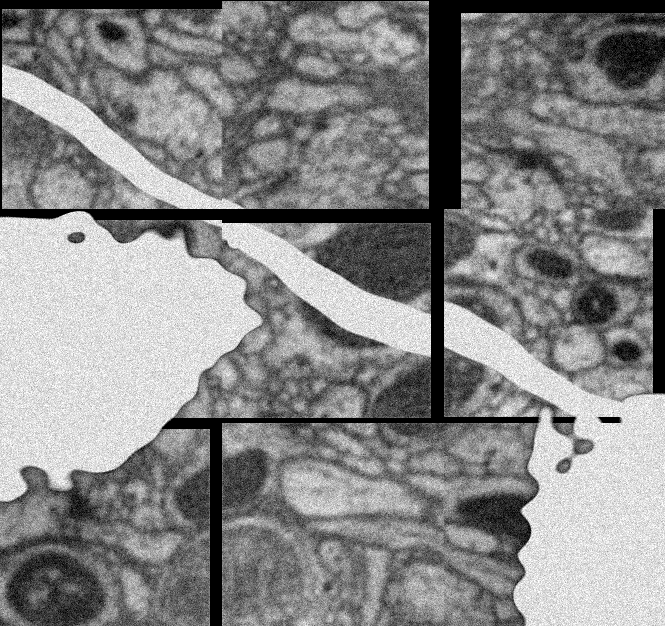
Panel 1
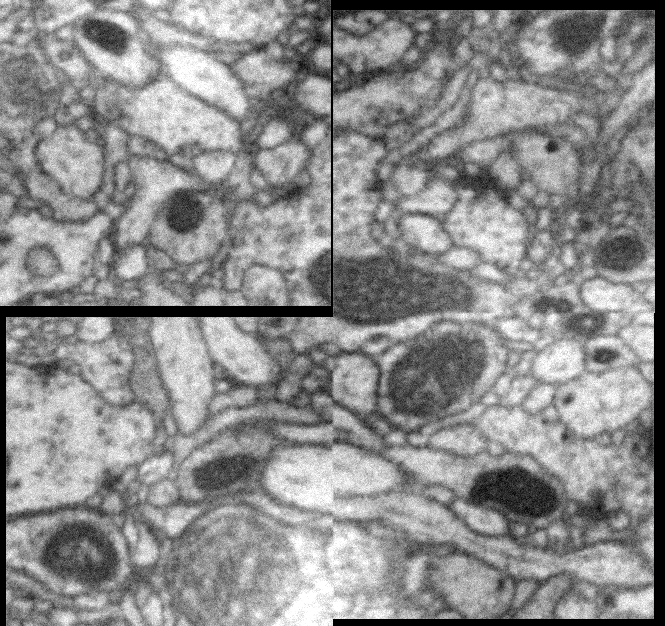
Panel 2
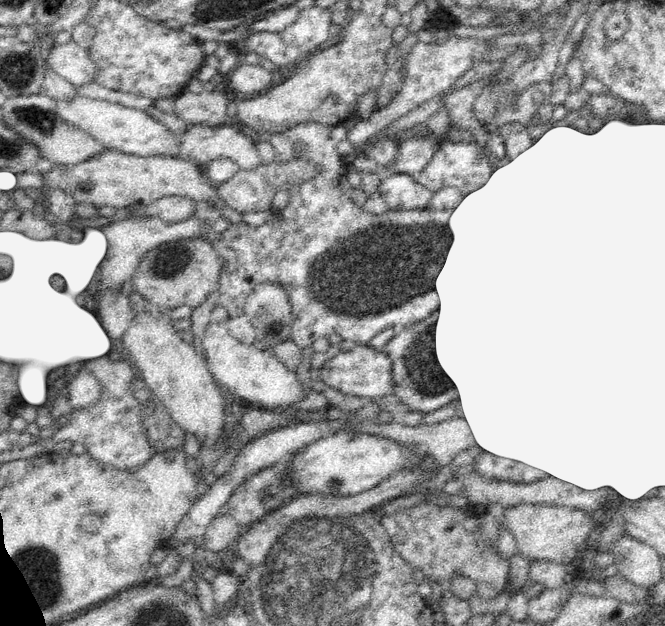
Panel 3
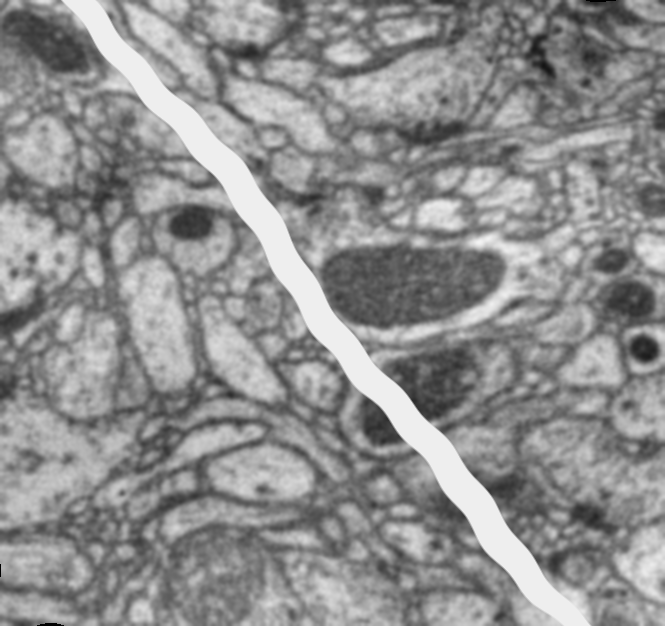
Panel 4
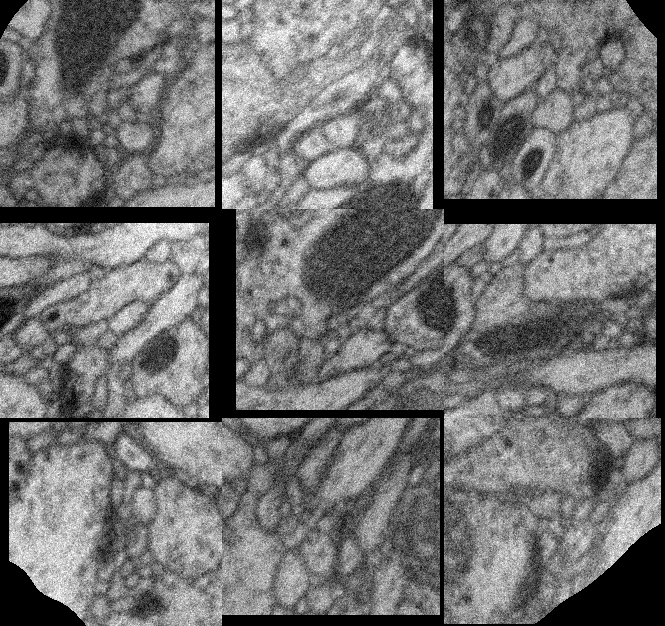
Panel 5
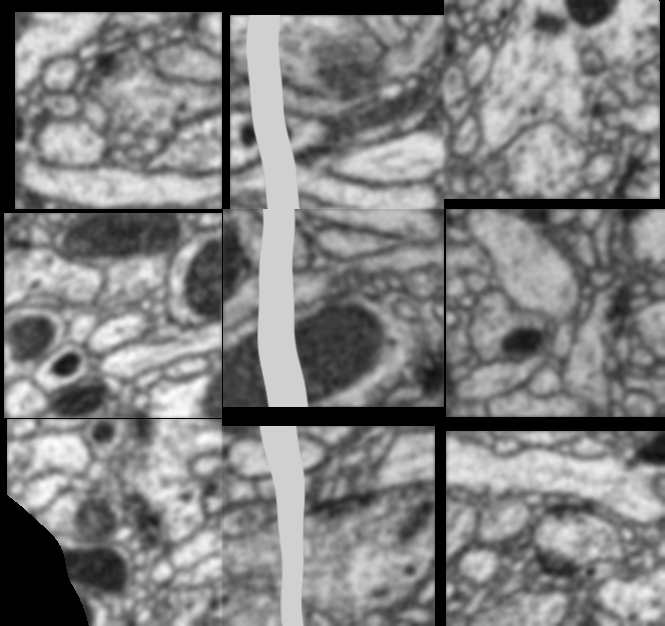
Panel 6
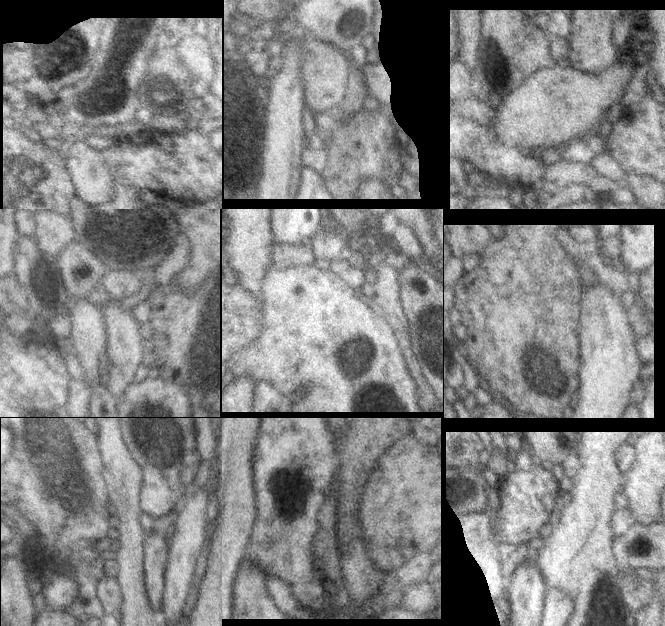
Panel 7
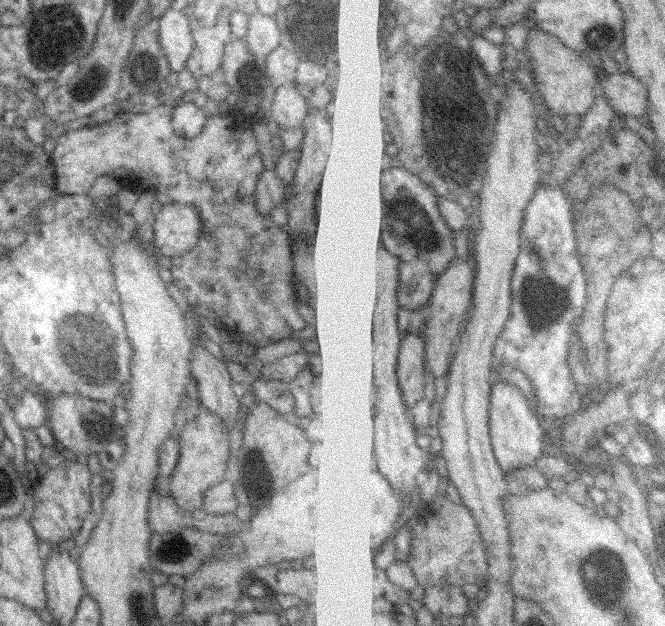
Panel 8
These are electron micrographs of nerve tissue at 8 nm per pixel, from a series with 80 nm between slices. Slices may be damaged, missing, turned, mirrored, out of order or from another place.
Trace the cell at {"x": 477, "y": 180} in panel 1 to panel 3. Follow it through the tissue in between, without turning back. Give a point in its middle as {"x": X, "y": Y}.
{"x": 417, "y": 153}

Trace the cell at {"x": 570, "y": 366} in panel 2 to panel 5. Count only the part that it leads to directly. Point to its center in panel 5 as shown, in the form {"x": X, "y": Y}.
{"x": 504, "y": 239}

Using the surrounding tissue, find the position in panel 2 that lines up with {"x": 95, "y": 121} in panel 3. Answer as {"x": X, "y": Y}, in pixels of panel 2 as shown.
{"x": 167, "y": 53}

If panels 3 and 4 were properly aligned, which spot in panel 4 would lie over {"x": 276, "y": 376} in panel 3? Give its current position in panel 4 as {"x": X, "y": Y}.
{"x": 259, "y": 368}

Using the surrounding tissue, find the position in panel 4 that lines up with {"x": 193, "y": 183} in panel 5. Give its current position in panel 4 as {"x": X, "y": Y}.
{"x": 337, "y": 125}

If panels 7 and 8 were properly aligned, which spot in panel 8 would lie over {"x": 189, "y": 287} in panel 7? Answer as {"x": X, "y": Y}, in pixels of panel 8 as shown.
{"x": 406, "y": 74}

